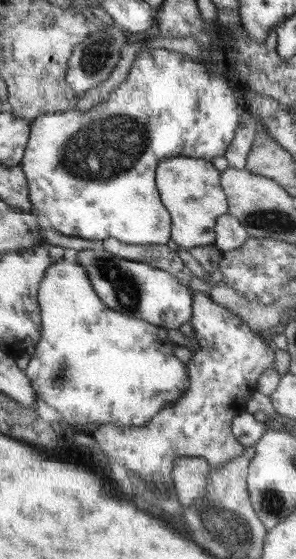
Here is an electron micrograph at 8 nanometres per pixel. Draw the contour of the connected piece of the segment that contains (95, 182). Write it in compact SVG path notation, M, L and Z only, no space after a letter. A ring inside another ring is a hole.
M161 47L140 51L134 57L134 63L124 82L110 92L108 101L94 103L94 106L86 111L68 110L58 113L44 114L36 118L32 123L32 133L29 135L29 143L25 149L25 155L19 166L25 172L29 180L29 199L32 201L32 208L40 209L49 219L49 226L56 231L70 237L82 237L82 239L116 238L122 243L129 243L134 246L148 246L150 244L164 245L172 237L172 216L168 208L161 202L161 194L156 184L156 169L158 162L174 156L194 156L196 159L211 160L225 154L226 148L233 141L234 130L237 129L243 107L238 103L235 89L228 83L223 75L216 75L209 71L206 65L198 60L190 58L178 51L168 51Z

